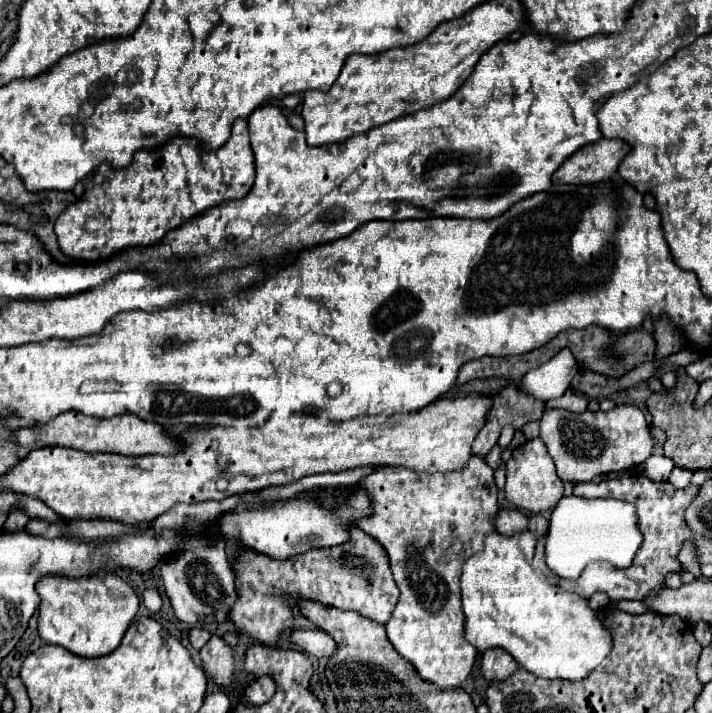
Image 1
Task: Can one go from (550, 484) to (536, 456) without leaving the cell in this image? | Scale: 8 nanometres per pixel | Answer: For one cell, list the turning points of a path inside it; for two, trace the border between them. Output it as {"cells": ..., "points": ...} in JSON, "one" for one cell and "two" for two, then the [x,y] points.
{"cells":"one","points":[[544,471]]}

